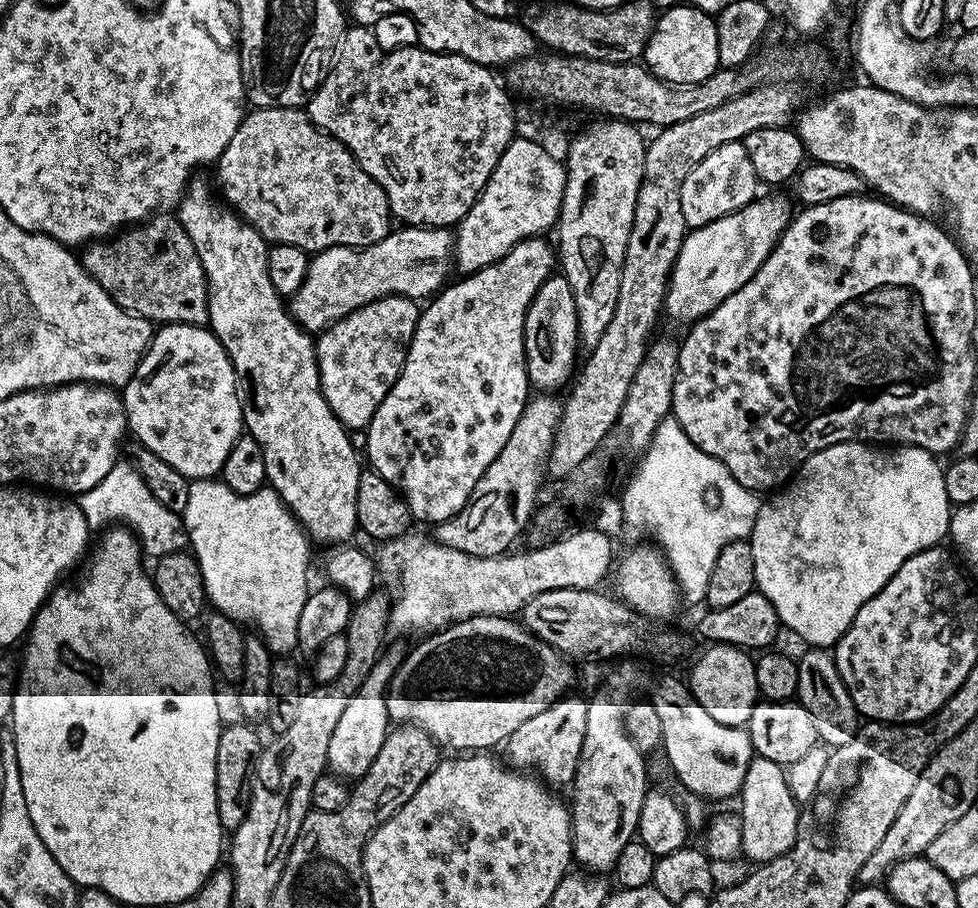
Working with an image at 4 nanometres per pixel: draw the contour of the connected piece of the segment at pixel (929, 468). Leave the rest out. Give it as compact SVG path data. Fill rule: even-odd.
M847 440L844 444L826 446L815 452L810 458L806 458L806 462L800 465L791 483L781 487L775 494L769 495L767 497L769 500L765 499L761 503L758 518L754 522L750 537L750 543L754 550L755 591L762 593L766 598L770 598L770 602L784 628L789 628L800 634L802 640L813 649L831 649L837 640L843 638L850 622L854 622L854 614L858 614L858 610L862 610L862 606L866 602L870 602L870 598L874 598L874 594L878 594L882 590L882 586L886 586L886 582L890 582L890 578L894 578L896 571L911 556L927 548L937 547L943 541L940 539L943 536L945 539L949 535L953 509L946 498L944 468L936 460L939 459L933 453L921 448L877 446L872 442Z

